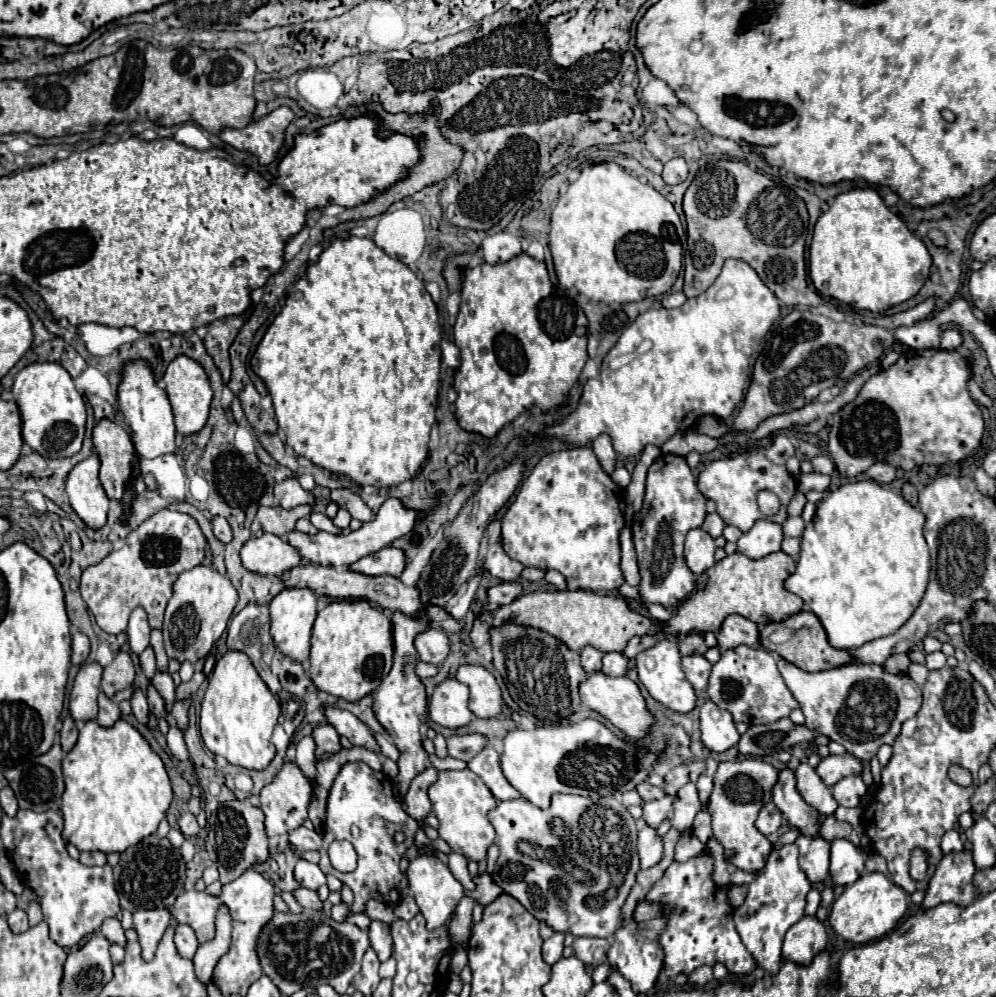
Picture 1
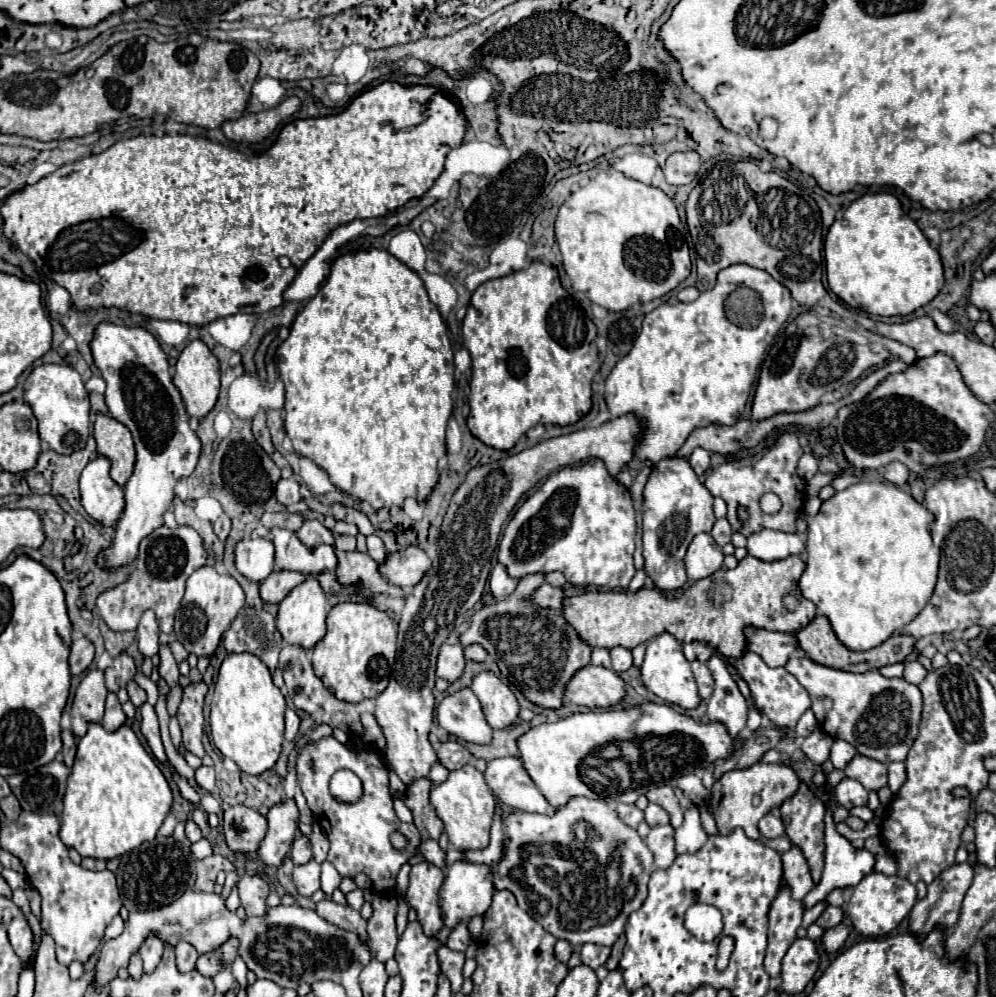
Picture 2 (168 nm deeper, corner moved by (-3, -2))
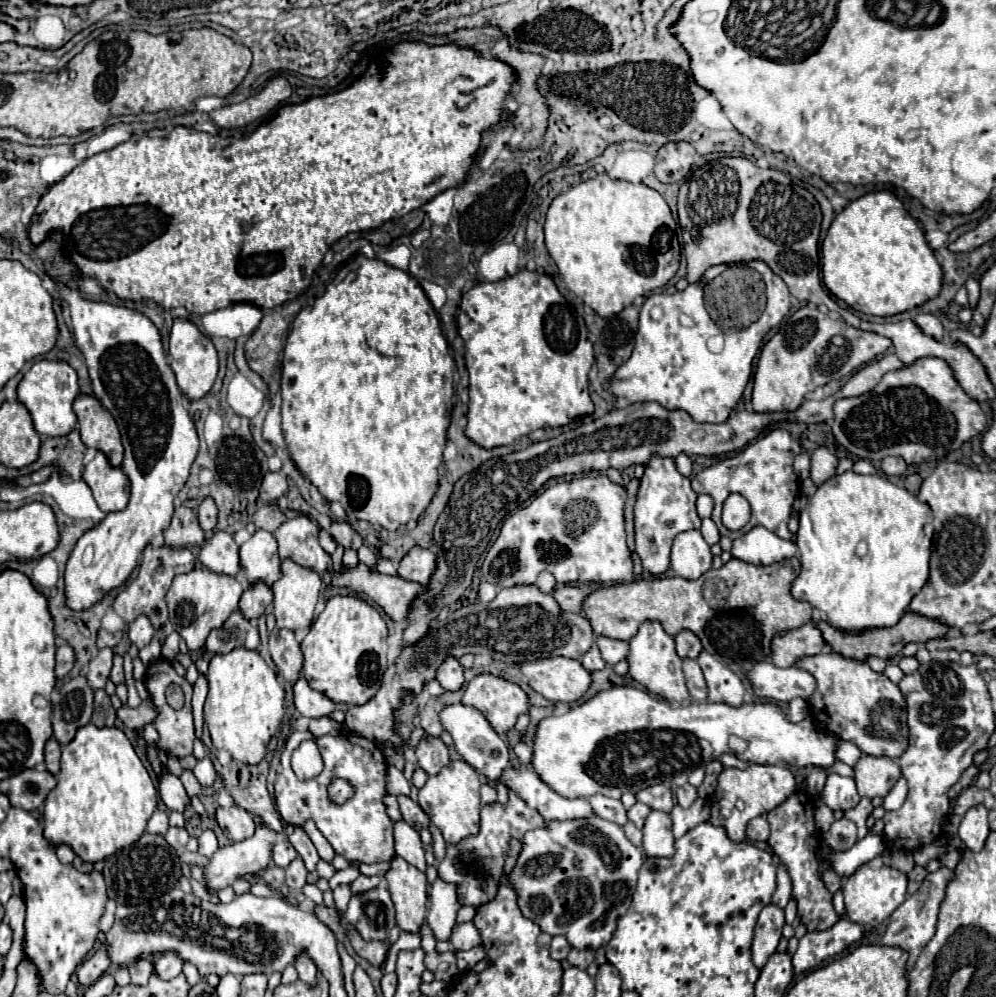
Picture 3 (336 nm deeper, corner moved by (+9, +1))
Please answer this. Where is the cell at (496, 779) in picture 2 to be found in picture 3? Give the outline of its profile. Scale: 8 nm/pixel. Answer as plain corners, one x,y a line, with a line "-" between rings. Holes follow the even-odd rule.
509,765
503,769
499,783
503,783
509,791
519,793
519,797
531,805
531,809
539,811
545,821
551,819
581,819
593,815
587,799
565,799
553,793
531,769

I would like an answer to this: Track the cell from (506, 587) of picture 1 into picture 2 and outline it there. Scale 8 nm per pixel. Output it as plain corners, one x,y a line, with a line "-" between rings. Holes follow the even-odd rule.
543,584
531,598
535,604
539,604
541,608
553,608
557,612
561,612
563,608
563,600
565,600
565,594
563,594
563,588
555,588
551,584

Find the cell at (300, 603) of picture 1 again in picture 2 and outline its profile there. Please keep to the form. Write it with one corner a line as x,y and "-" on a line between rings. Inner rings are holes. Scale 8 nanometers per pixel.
309,578
295,586
285,600
279,604
277,628
287,644
303,644
303,648
313,648
325,636
325,618
327,618
327,598
317,578

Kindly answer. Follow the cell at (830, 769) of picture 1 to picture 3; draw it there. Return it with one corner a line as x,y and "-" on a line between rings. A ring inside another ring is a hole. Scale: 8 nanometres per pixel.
863,755
857,765
853,765
853,779
857,783
861,797
885,797
891,785
899,779
901,771
893,759

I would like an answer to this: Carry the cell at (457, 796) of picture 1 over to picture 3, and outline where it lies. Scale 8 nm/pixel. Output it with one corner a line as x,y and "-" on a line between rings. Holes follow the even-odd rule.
453,759
437,775
429,777
425,787
419,789
419,805
429,815
431,823
441,831
443,839
451,845
479,833
479,777
471,765

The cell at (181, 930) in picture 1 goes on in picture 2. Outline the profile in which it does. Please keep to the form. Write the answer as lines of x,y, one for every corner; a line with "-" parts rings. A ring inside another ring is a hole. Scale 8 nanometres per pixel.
181,942
175,946
175,956
177,956
177,970
181,974
191,972
195,968
197,958
199,958
195,948
191,948
191,944
187,944
187,942

